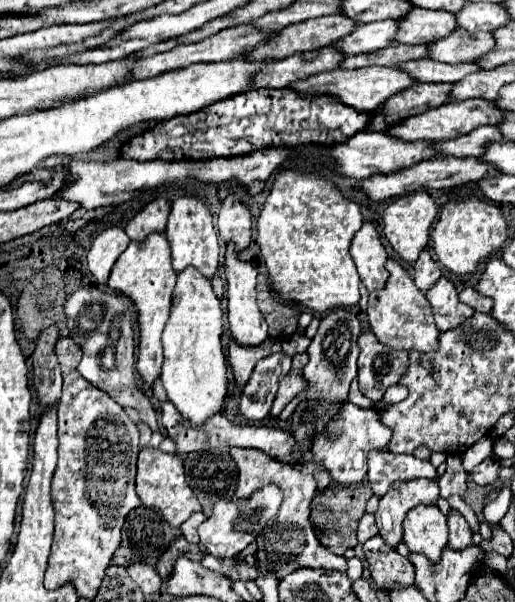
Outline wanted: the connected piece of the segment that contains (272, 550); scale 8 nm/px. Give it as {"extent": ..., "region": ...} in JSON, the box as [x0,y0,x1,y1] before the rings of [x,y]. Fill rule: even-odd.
{"extent":[230,448,346,580],"region":[[[232,448],[230,456],[240,468],[238,476],[238,488],[236,498],[250,498],[254,490],[264,488],[266,484],[276,484],[282,490],[282,506],[272,518],[274,524],[270,524],[270,534],[258,534],[256,538],[256,564],[266,572],[274,572],[278,580],[282,580],[286,574],[300,570],[300,568],[326,568],[326,570],[340,570],[346,572],[346,558],[340,558],[332,552],[328,552],[324,546],[320,546],[314,528],[308,520],[310,516],[310,502],[316,494],[316,482],[314,478],[302,474],[302,468],[288,466],[274,462],[260,450],[244,450],[244,448]]]}

